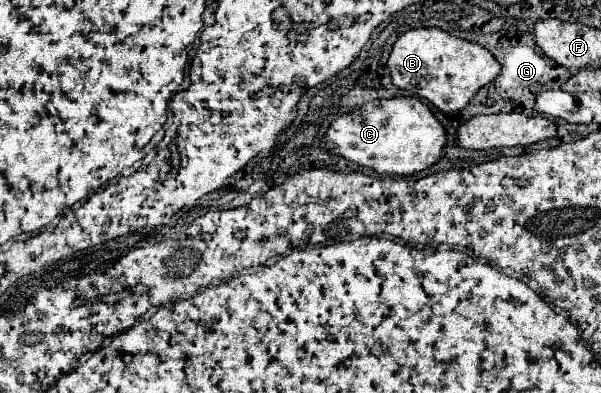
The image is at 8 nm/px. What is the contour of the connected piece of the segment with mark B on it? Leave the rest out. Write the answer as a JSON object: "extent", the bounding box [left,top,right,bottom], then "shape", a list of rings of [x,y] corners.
{"extent":[387,28,501,112],"shape":[[[413,28],[413,30],[399,34],[397,42],[393,44],[387,68],[391,70],[391,80],[393,80],[395,88],[407,90],[411,94],[417,94],[417,96],[429,100],[441,112],[463,110],[469,104],[469,100],[479,92],[479,88],[489,84],[501,70],[499,62],[493,58],[493,54],[487,48],[467,42],[467,40],[461,40],[457,36],[451,36],[439,28]]]}

